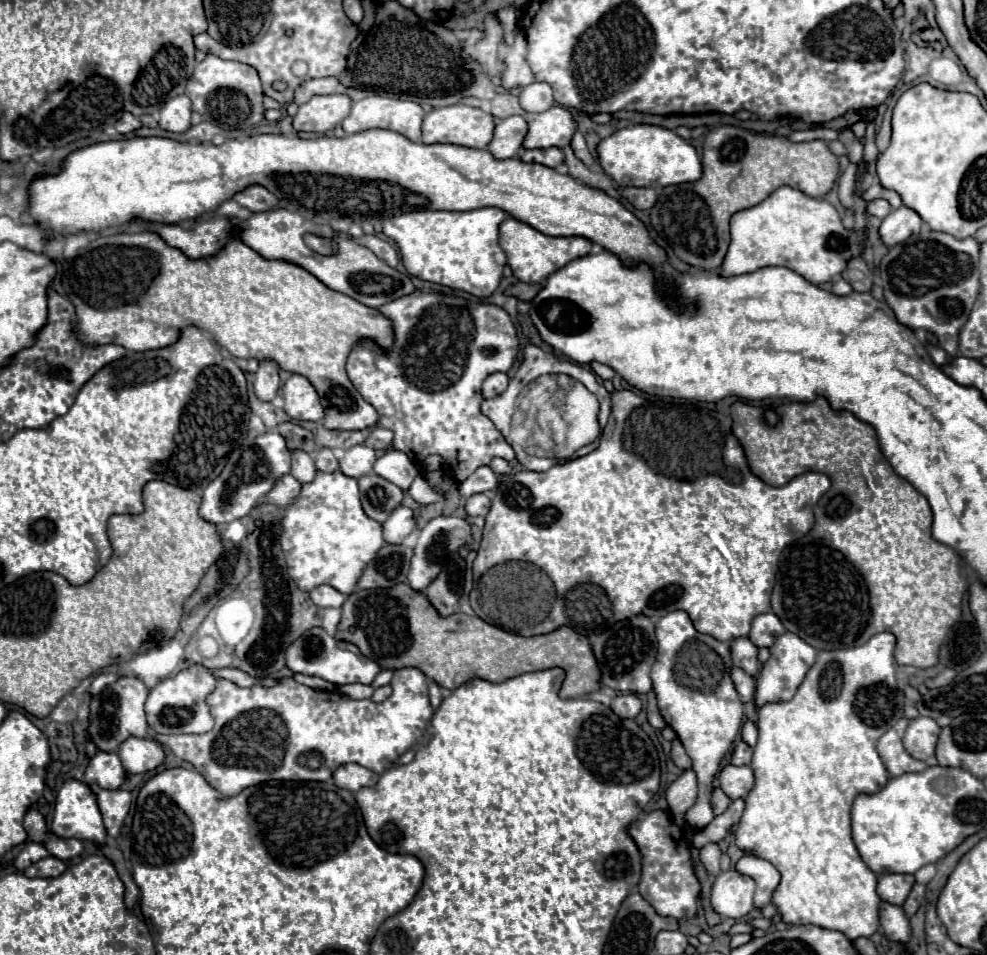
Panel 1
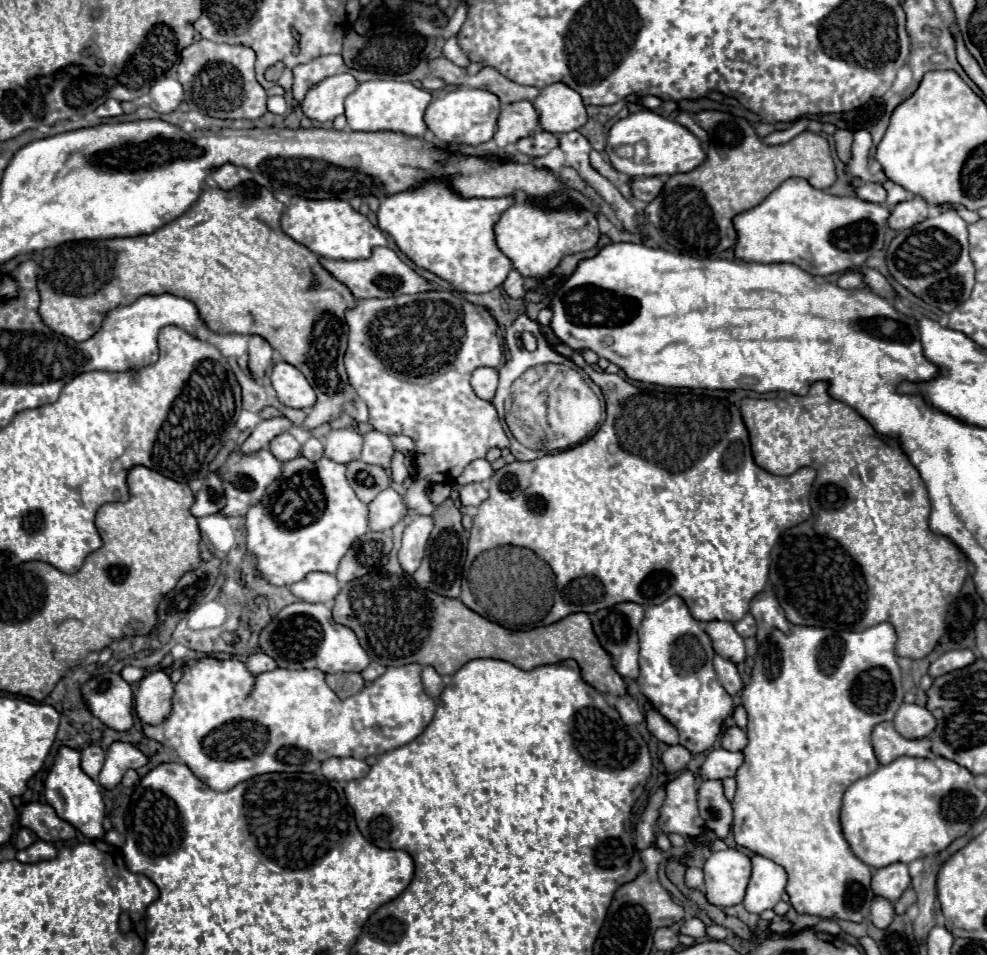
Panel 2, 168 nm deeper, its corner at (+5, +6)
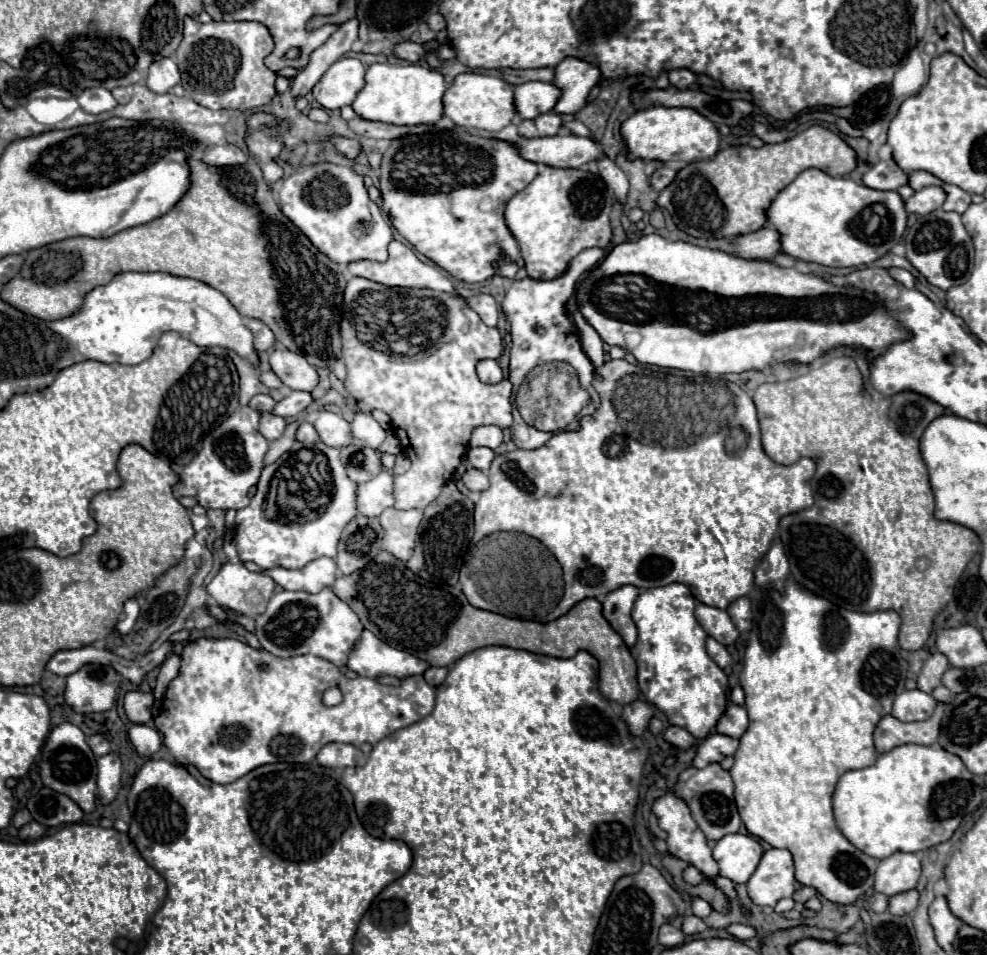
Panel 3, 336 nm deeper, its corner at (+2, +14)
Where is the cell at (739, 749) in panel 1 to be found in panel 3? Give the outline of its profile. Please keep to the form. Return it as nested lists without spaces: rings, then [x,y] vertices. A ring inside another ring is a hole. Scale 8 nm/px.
[[[729,704],[729,708],[719,718],[719,724],[717,724],[717,732],[731,736],[731,738],[743,736],[743,732],[747,732],[747,728],[749,728],[749,718],[747,718],[745,708],[735,706],[735,704]]]

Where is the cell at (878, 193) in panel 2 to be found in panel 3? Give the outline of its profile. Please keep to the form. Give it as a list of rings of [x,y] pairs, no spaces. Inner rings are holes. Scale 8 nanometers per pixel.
[[[895,160],[877,162],[865,176],[863,184],[873,190],[897,190],[907,184],[907,174],[895,164]]]

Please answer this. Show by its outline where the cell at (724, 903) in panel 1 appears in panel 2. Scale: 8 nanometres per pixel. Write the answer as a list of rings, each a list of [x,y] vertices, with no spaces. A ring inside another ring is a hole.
[[[726,848],[710,854],[704,862],[708,902],[722,908],[740,904],[750,880],[750,870],[752,862],[740,850]]]

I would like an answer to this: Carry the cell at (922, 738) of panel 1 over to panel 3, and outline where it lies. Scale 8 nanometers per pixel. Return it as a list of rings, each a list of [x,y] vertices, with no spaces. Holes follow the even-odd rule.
[[[905,690],[899,694],[893,702],[893,716],[903,722],[919,722],[927,720],[927,716],[933,714],[937,702],[931,694],[925,694],[921,690]]]

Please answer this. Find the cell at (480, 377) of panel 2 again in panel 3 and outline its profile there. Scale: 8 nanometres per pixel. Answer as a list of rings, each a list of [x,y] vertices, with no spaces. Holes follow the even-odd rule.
[[[481,360],[477,364],[477,376],[485,384],[499,384],[503,380],[503,370],[497,360]]]

